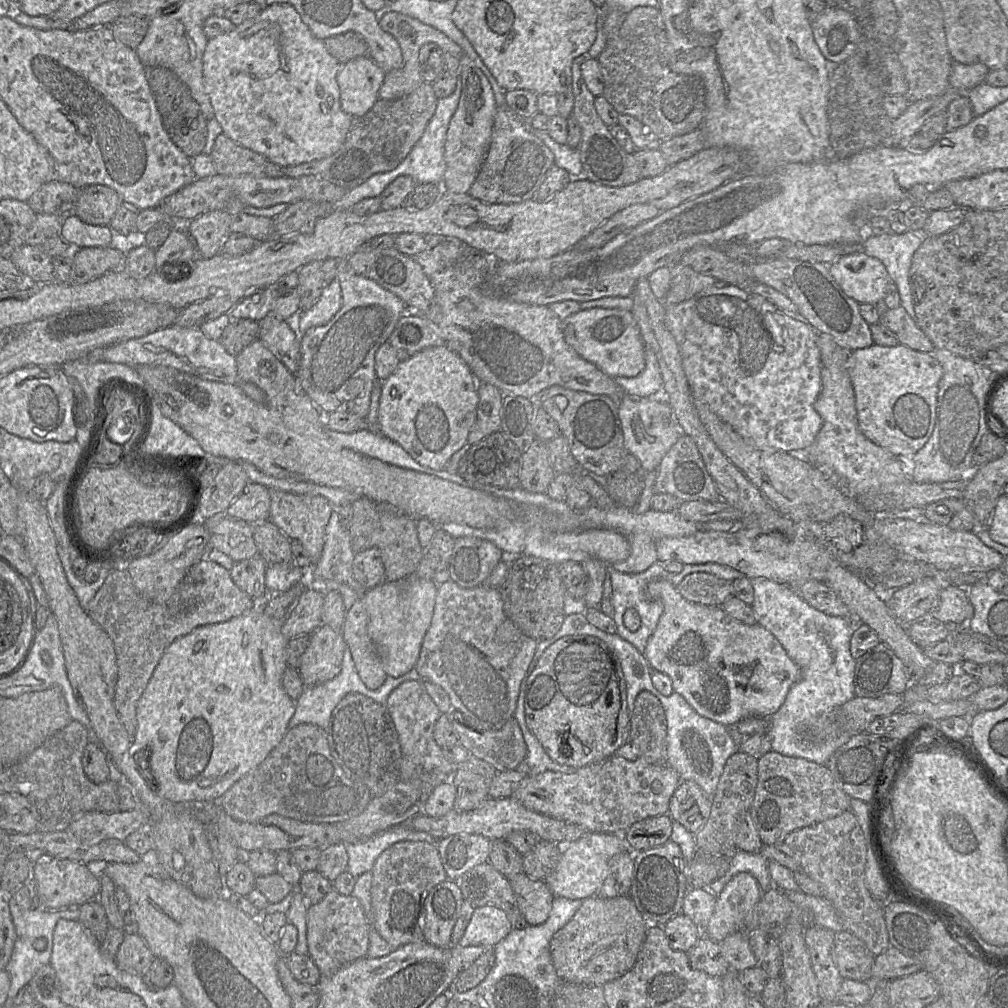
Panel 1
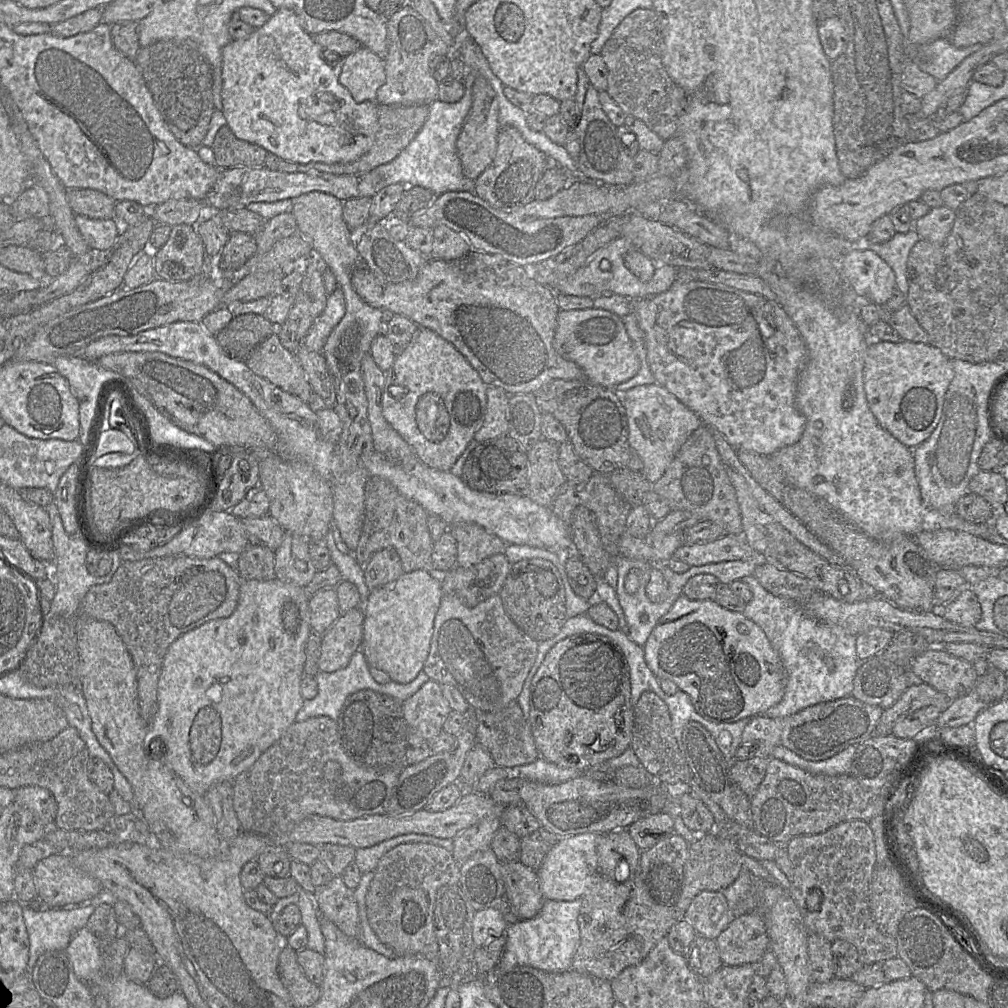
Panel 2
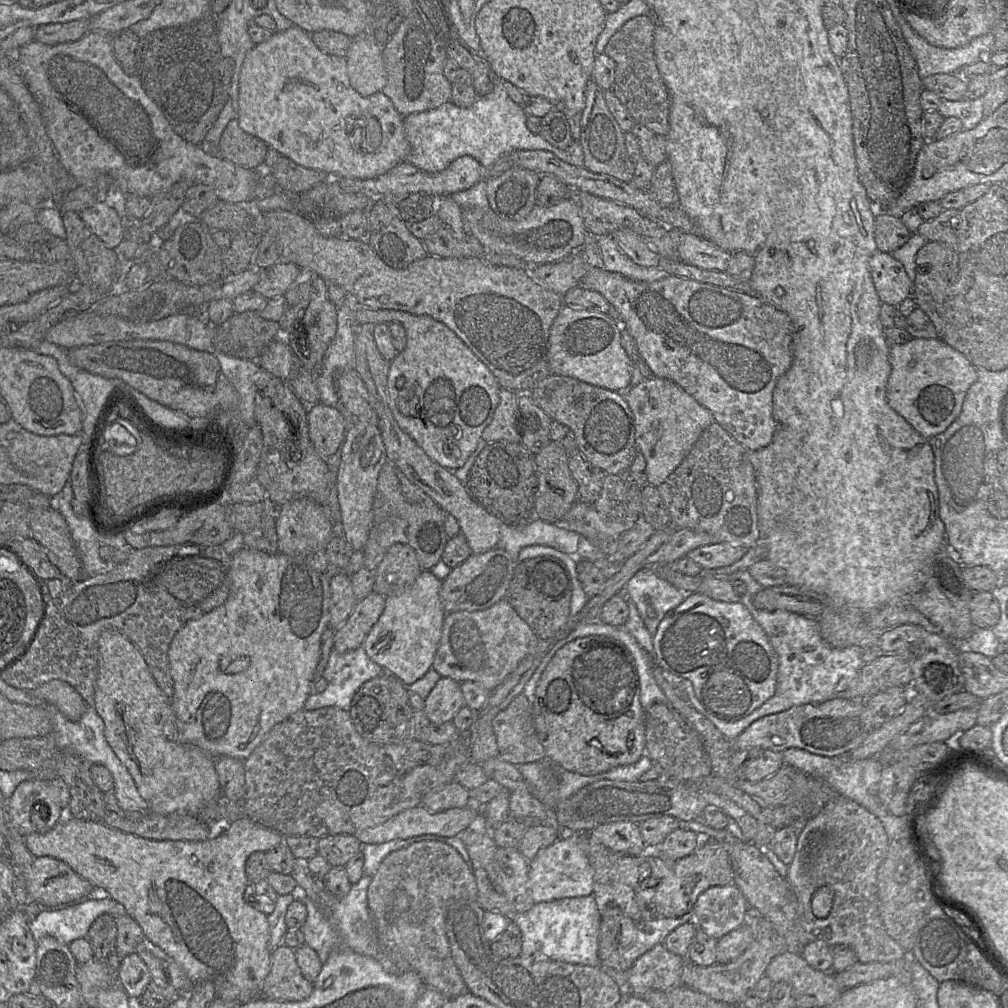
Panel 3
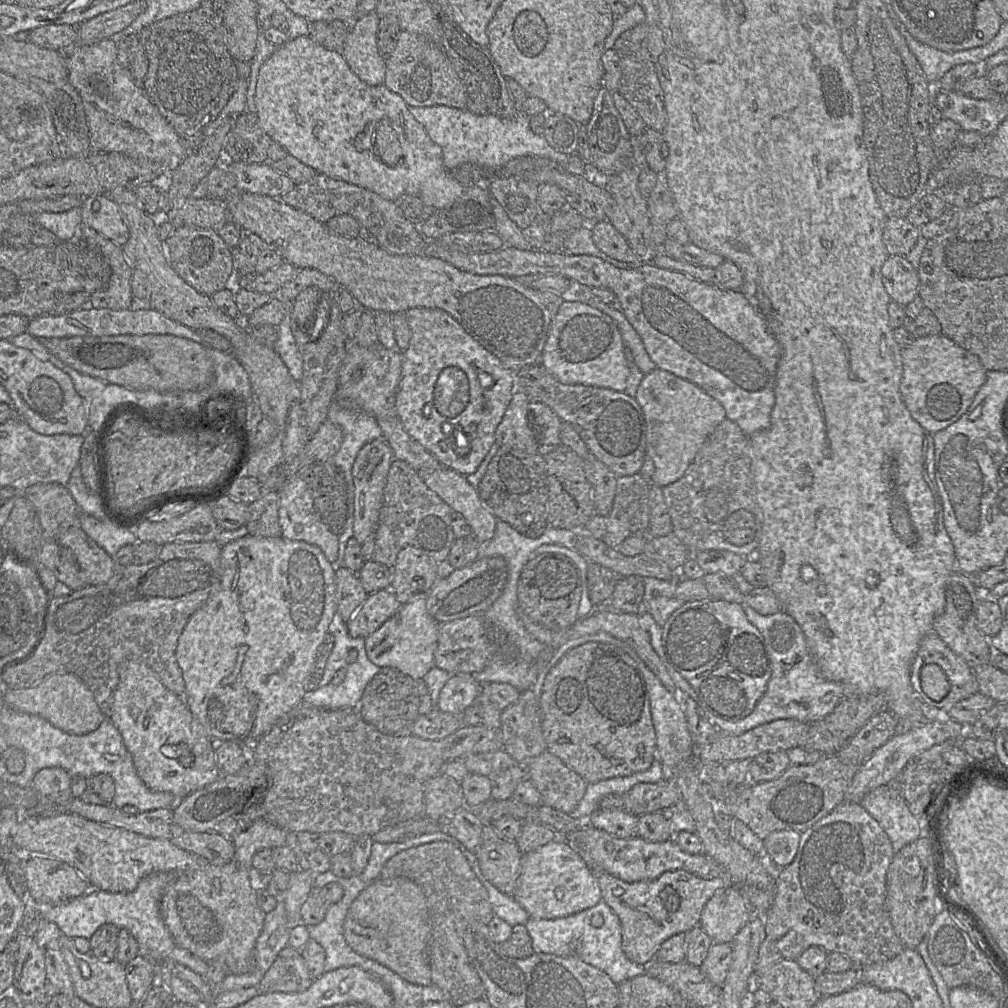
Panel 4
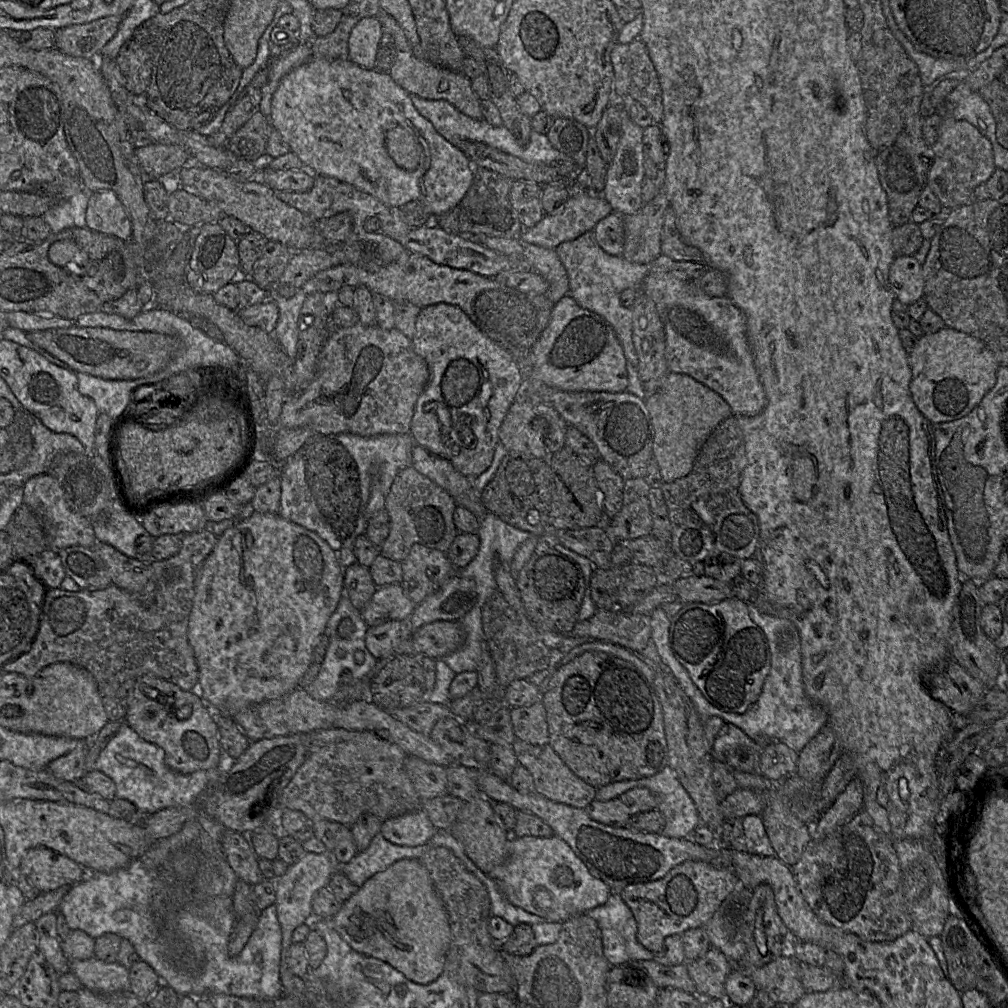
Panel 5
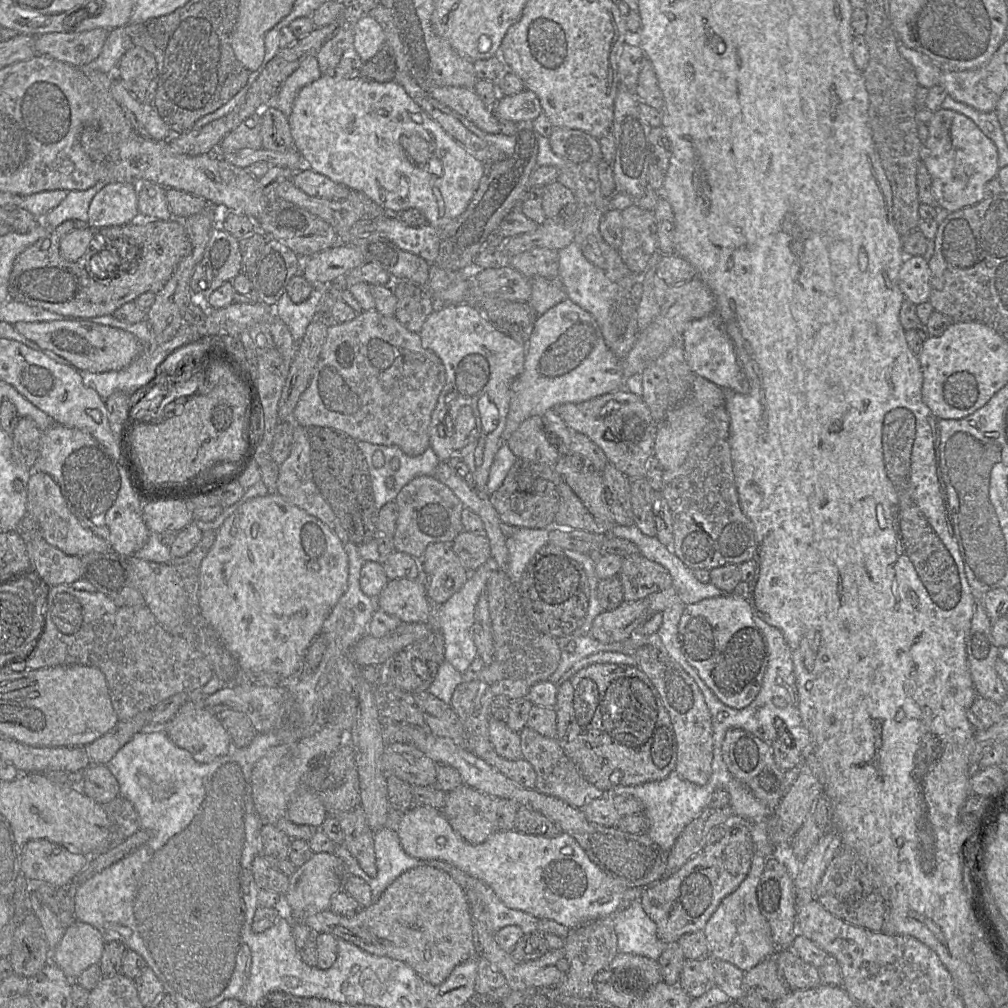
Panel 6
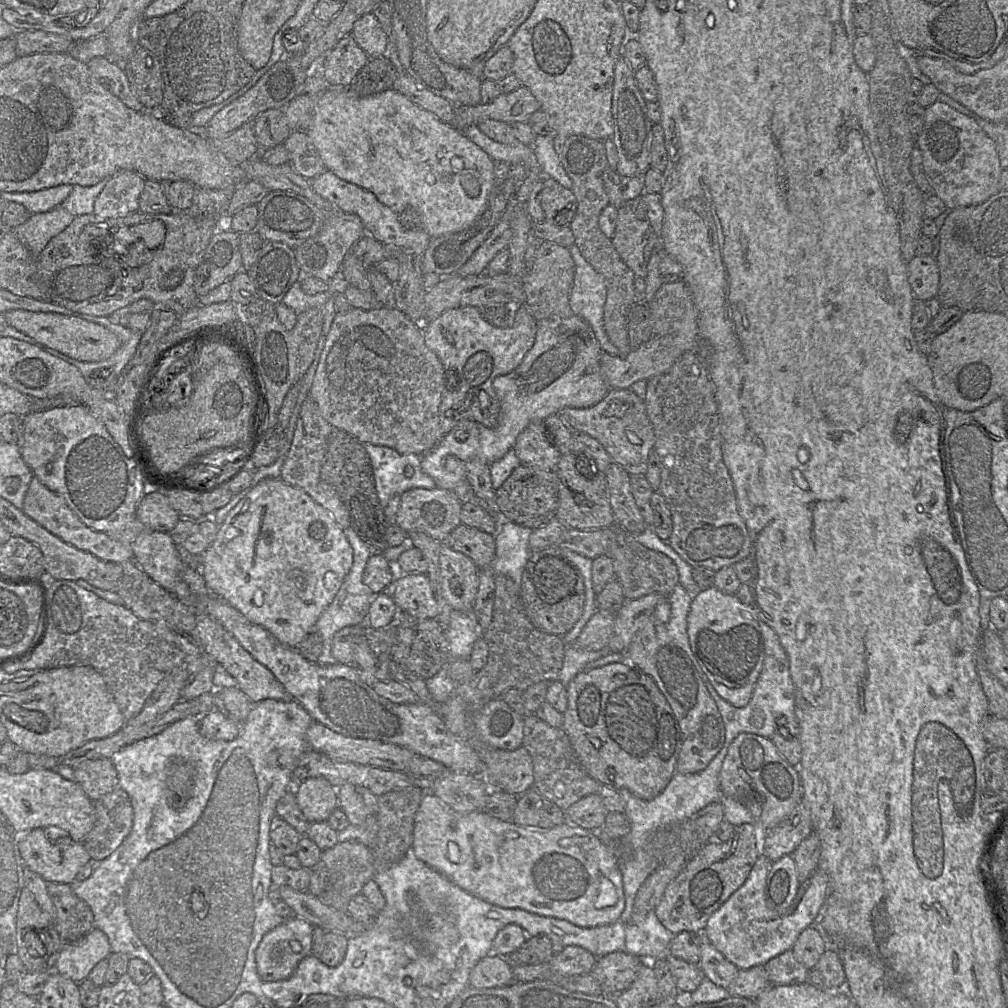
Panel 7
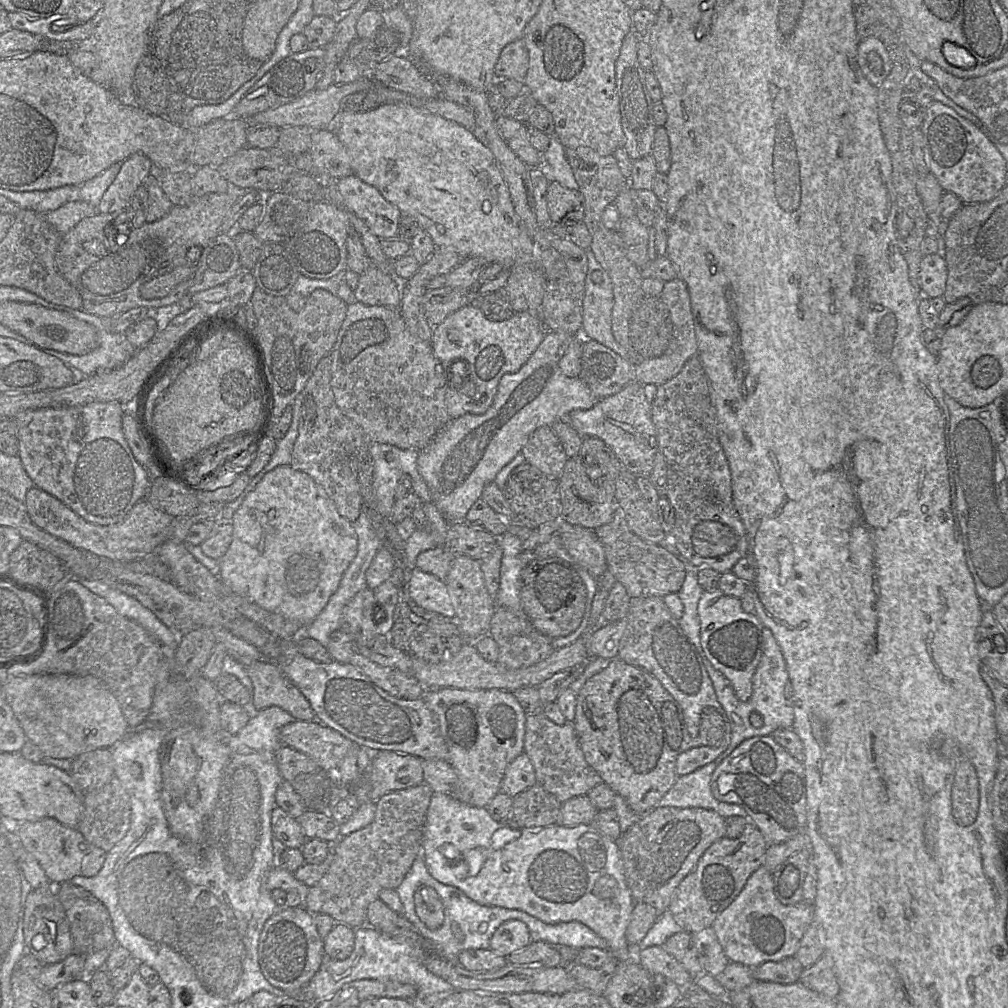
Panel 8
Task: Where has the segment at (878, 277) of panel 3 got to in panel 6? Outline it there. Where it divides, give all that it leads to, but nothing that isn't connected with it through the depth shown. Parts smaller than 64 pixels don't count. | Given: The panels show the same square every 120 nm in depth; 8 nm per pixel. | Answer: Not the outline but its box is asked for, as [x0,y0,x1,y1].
[898,256,930,304]

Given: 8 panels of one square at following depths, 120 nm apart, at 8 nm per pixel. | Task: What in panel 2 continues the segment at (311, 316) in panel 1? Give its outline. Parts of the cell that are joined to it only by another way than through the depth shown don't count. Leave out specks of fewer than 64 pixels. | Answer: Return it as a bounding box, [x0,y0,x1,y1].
[300,288,346,353]

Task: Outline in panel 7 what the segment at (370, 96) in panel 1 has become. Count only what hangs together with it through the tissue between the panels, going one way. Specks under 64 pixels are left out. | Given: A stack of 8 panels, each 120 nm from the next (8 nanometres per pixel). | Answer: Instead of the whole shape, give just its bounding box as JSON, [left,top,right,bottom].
[352,12,390,58]

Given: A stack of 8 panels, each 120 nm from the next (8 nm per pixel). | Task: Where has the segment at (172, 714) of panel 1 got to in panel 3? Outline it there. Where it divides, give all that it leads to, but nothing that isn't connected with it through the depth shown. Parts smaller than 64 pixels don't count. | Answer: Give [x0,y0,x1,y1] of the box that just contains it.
[168,547,330,761]

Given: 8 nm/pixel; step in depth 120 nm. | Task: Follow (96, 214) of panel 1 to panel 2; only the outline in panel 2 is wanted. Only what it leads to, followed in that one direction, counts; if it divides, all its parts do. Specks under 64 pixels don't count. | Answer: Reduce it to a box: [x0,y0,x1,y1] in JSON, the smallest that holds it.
[67,189,117,219]

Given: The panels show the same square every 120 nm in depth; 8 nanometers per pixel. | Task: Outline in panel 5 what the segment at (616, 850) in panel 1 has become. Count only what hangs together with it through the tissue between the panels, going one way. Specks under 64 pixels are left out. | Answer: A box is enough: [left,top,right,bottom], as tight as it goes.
[485,833,611,923]

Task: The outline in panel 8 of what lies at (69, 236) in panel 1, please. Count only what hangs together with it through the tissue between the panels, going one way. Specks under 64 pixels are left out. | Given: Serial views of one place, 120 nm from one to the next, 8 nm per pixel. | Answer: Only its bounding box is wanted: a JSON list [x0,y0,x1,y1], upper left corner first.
[97,153,151,213]

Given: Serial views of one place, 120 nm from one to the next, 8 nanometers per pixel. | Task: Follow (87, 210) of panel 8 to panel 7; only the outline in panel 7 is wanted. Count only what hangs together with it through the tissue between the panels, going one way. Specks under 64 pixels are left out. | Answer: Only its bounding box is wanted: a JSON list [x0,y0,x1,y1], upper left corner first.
[6,206,75,256]

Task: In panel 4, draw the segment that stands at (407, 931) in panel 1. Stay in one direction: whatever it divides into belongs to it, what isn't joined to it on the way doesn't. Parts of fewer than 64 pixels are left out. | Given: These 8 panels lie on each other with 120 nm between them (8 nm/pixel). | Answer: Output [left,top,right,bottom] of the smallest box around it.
[380,841,493,1006]

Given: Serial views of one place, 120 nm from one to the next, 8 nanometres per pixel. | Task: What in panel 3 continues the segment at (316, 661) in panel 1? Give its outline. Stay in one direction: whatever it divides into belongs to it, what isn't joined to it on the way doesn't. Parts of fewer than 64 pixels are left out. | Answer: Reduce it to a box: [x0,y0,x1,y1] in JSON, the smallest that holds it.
[333,592,386,653]

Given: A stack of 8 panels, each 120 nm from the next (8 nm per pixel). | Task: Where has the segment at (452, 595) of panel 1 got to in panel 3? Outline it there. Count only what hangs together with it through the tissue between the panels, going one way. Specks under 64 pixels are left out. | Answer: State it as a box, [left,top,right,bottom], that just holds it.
[432,598,538,692]

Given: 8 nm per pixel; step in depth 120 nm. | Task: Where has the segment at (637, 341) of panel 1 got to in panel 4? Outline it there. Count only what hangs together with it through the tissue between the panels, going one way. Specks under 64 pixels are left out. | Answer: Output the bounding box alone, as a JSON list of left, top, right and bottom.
[540,299,629,392]

